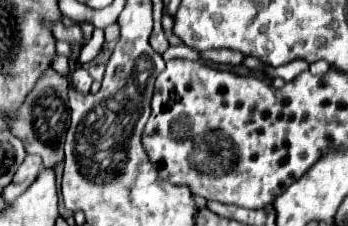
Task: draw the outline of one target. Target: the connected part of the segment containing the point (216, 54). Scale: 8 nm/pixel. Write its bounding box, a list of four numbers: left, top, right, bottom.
[200,49,242,65]

